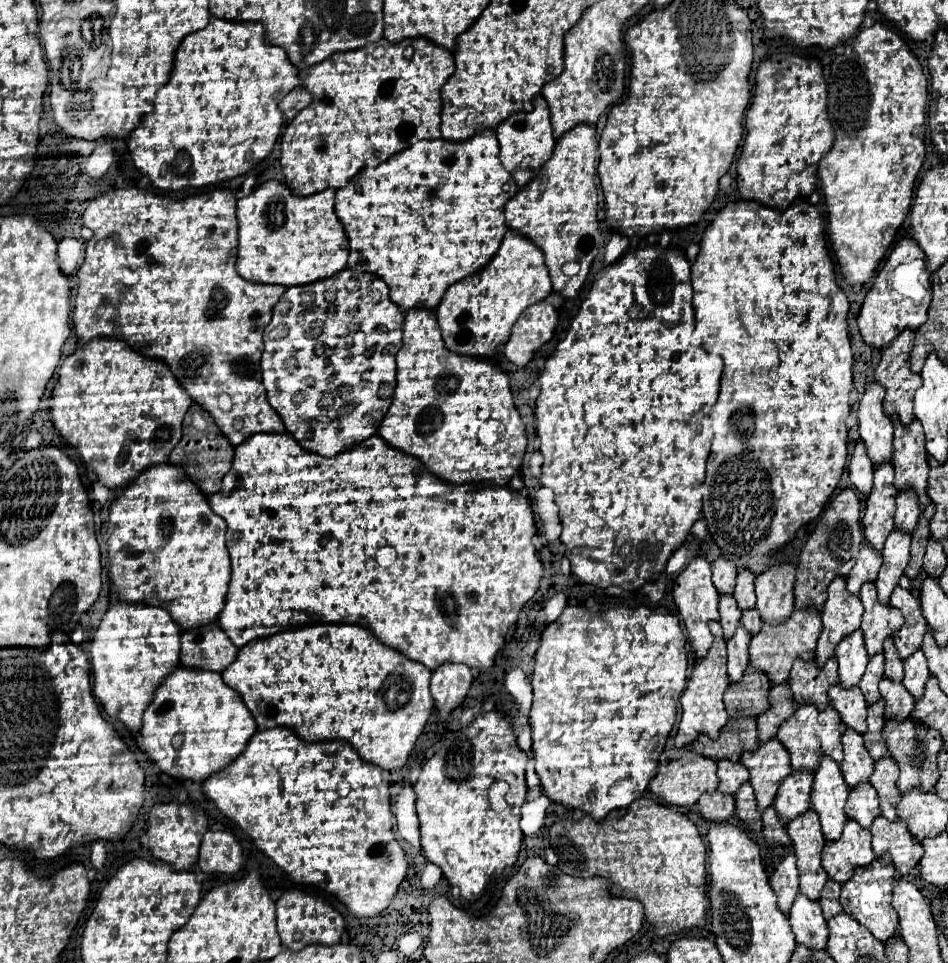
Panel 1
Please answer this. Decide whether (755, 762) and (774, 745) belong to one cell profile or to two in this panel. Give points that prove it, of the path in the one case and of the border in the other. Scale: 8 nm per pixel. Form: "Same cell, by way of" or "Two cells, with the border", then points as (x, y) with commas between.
Same cell, by way of (763, 752)

